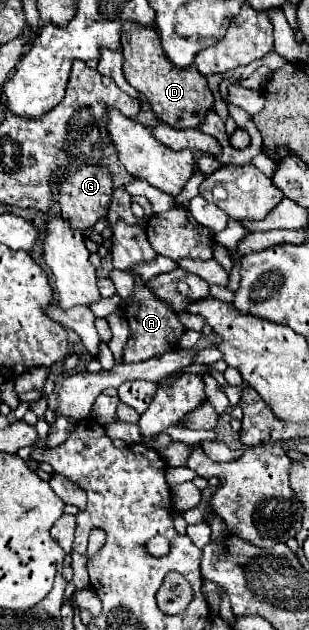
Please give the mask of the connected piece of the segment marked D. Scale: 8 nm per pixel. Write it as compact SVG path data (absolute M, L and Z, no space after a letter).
M131 20L125 22L121 26L121 48L125 58L123 74L127 82L147 96L151 110L157 114L157 118L161 118L161 122L179 130L197 128L199 122L203 122L207 110L213 106L213 92L209 90L205 76L195 66L173 66L165 58L161 42L157 42L157 32L151 26L139 26Z

